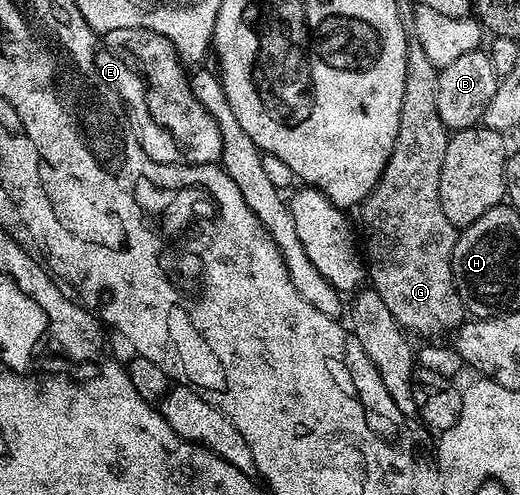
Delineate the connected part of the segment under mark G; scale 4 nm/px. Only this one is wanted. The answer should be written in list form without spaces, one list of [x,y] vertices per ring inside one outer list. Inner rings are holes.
[[[415,37],[409,38],[406,53],[406,89],[402,93],[398,137],[394,141],[394,149],[390,153],[390,161],[386,161],[382,177],[358,207],[360,223],[364,226],[365,237],[368,238],[366,259],[370,264],[371,290],[376,291],[382,301],[386,301],[386,306],[390,308],[390,313],[394,313],[396,322],[413,336],[444,335],[447,331],[452,333],[466,322],[464,303],[458,297],[452,272],[452,254],[458,228],[446,221],[446,213],[442,213],[442,201],[438,193],[440,170],[442,161],[446,158],[446,145],[450,134],[442,117],[438,117],[439,76],[439,70],[434,61],[426,57],[422,45],[418,45]]]

